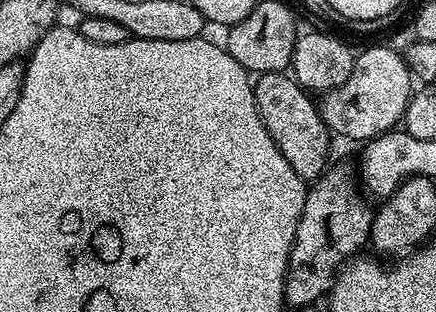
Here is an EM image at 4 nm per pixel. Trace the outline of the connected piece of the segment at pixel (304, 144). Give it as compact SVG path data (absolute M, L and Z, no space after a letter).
M290 72L260 73L254 78L255 102L257 111L281 155L285 155L285 163L297 171L302 181L312 182L323 176L328 168L327 156L331 153L333 134L321 119L319 106L306 88L295 80Z

